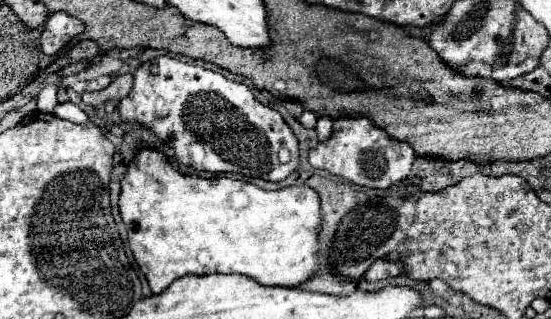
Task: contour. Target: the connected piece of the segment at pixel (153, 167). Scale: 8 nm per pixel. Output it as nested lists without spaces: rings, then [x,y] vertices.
[[[140,144],[136,158],[128,164],[126,174],[122,178],[122,192],[120,192],[120,216],[122,216],[126,230],[128,230],[128,246],[130,246],[134,260],[138,262],[140,270],[146,276],[154,294],[164,292],[176,278],[182,278],[186,274],[198,274],[198,276],[214,274],[214,272],[218,272],[218,274],[242,274],[242,276],[248,276],[248,278],[260,282],[262,286],[298,286],[298,284],[306,282],[318,270],[318,254],[316,254],[316,248],[318,248],[316,246],[316,230],[318,230],[318,220],[320,220],[318,208],[320,208],[318,194],[314,194],[314,190],[310,190],[308,186],[290,186],[290,188],[270,192],[270,190],[262,190],[250,182],[240,182],[240,180],[234,180],[228,176],[206,180],[200,176],[182,174],[166,160],[166,156],[162,152],[146,146],[146,144]]]

